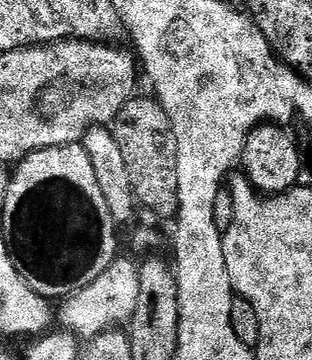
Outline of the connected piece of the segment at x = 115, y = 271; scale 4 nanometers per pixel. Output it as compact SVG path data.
M117 256L94 282L59 303L56 310L57 325L86 342L102 332L111 331L113 326L127 325L137 310L139 277L139 267L134 260L132 262L124 256Z

